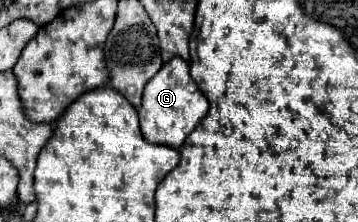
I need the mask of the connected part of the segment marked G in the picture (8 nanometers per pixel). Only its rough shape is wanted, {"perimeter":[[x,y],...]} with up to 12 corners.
{"perimeter":[[180,56],[146,84],[146,142],[180,148],[208,100]]}

